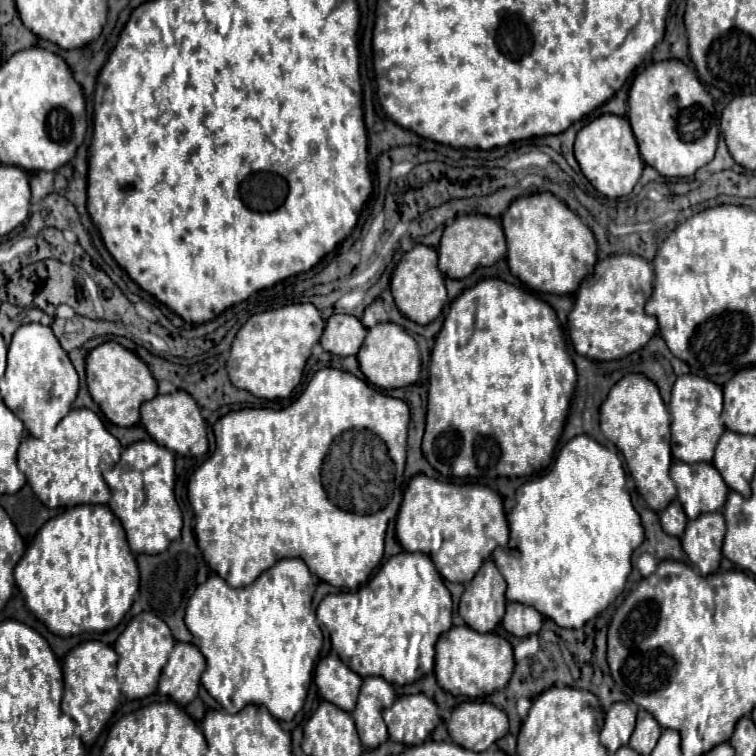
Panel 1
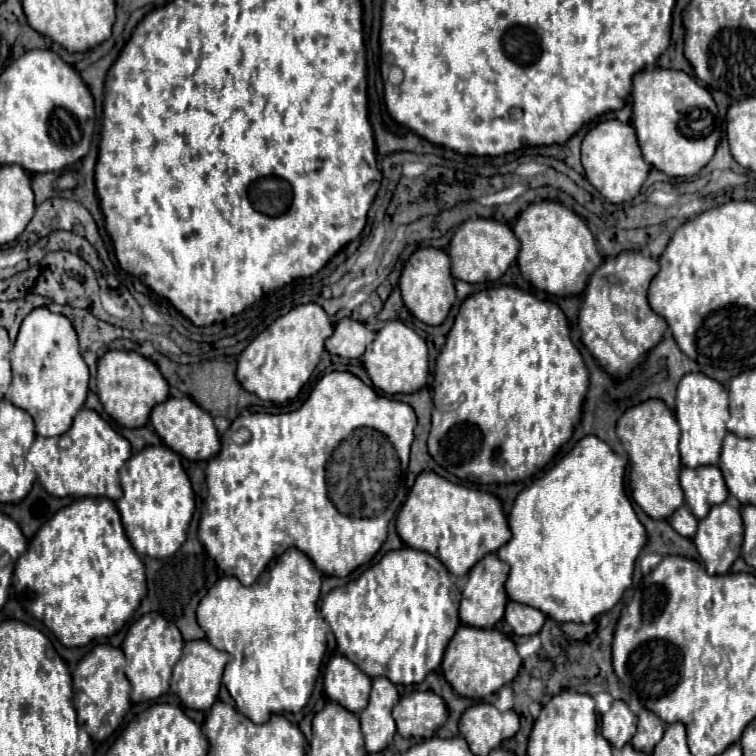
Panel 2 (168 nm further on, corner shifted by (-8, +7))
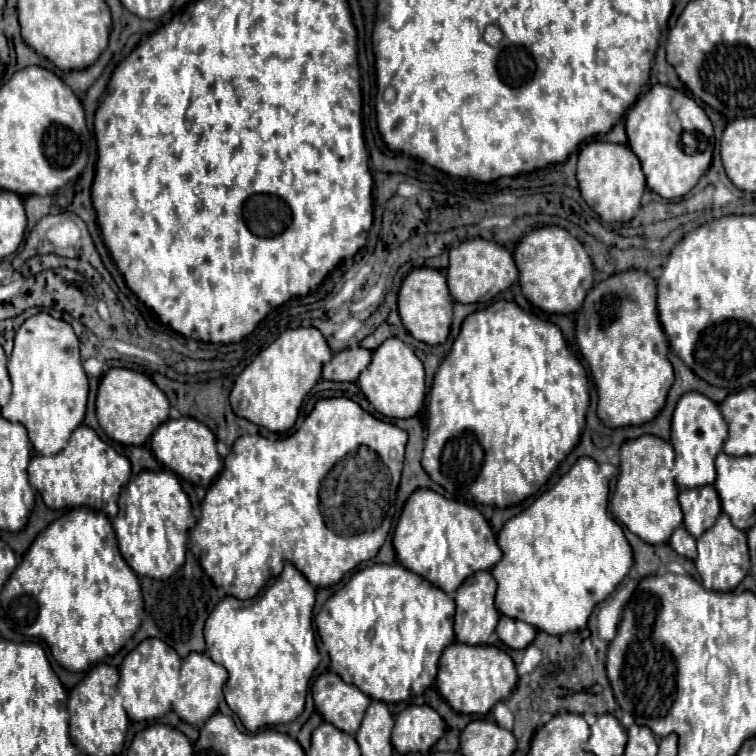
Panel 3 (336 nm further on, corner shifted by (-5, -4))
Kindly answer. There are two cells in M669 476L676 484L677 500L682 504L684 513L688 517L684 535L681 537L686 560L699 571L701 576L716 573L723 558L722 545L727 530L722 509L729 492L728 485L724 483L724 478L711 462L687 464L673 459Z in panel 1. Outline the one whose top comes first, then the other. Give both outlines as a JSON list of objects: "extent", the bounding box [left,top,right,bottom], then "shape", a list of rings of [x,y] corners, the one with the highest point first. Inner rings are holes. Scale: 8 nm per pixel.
[{"extent":[669,459,729,519],"shape":[[[673,459],[669,476],[676,484],[677,500],[682,504],[688,519],[723,509],[729,488],[713,463],[687,464]]]},{"extent":[681,510,726,576],"shape":[[[722,510],[688,519],[684,535],[681,537],[681,545],[686,560],[701,576],[711,575],[719,569],[726,530]]]}]

